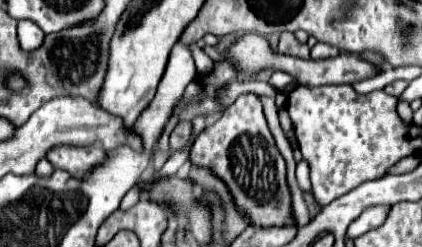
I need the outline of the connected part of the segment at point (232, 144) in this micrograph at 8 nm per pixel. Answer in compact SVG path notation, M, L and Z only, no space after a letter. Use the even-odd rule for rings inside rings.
M255 93L241 95L221 117L205 127L191 147L191 161L209 167L231 189L239 209L253 217L253 225L289 225L291 195L285 181L285 159L275 147L263 117L261 101Z

